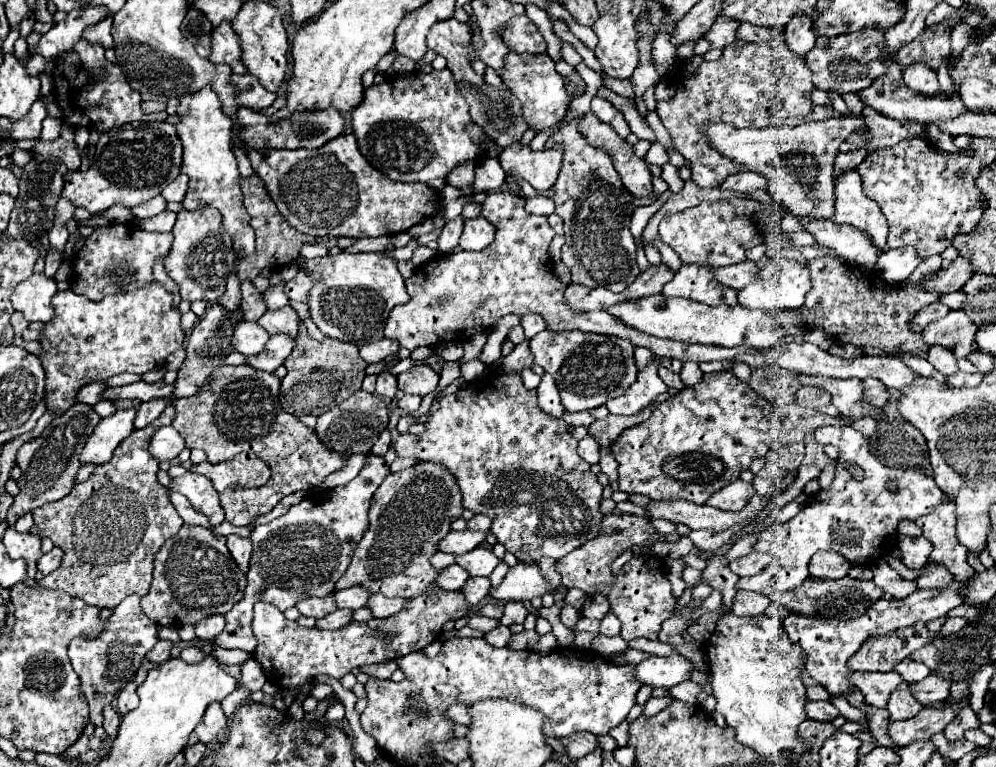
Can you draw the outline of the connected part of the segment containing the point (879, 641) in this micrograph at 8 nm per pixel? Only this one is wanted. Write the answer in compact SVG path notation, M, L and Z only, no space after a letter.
M914 624L910 630L896 630L894 634L870 638L870 642L864 642L858 654L850 658L850 670L890 672L896 662L908 658L914 650L920 650L926 644L930 644L926 624Z

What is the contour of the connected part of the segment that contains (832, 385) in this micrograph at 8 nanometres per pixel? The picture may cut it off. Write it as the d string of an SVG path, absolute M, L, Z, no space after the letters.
M798 374L798 380L804 386L818 386L832 394L832 404L838 408L838 412L850 420L858 418L874 418L880 422L882 410L874 408L864 402L864 384L858 378L838 380L838 378L822 378L822 376L810 376L810 374Z

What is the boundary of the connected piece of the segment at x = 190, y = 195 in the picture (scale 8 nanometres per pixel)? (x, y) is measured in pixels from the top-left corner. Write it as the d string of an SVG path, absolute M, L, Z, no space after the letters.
M206 86L198 90L198 94L188 94L180 98L178 114L184 116L176 124L176 132L184 146L184 162L182 172L190 176L188 192L182 200L186 210L196 210L198 206L212 206L216 208L224 218L224 230L232 238L232 246L236 252L236 260L240 260L244 254L254 254L254 230L250 226L250 214L244 206L244 196L240 190L240 172L238 172L238 160L232 152L232 120L226 118L222 112L222 104L218 94Z

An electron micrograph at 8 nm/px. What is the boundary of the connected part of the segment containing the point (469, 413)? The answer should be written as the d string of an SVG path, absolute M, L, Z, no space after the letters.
M494 366L486 374L462 386L456 394L442 396L438 412L426 420L426 432L400 434L394 450L398 456L416 456L418 460L446 464L458 478L458 486L462 486L464 506L474 514L490 516L490 532L518 560L540 560L544 556L558 560L600 534L602 486L596 474L592 474L590 464L578 456L578 440L570 432L572 426L542 412L536 390L526 390L518 374L496 376L498 370Z

